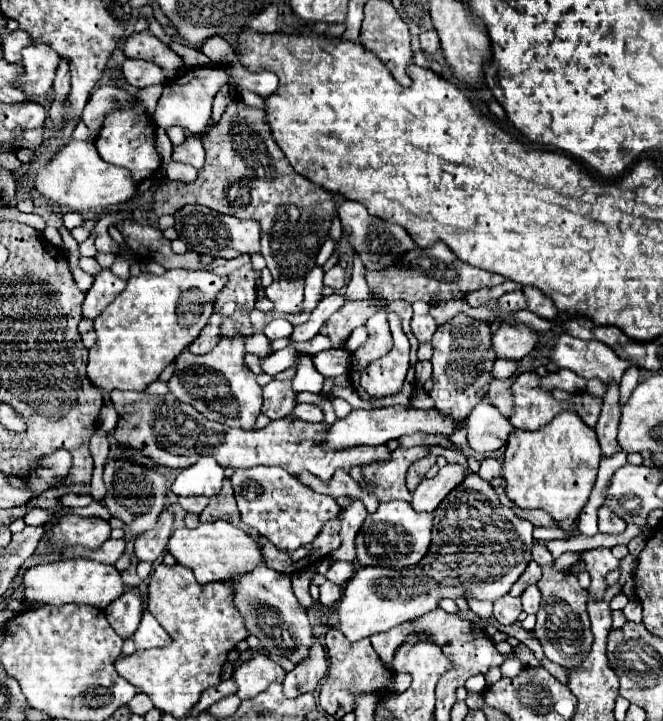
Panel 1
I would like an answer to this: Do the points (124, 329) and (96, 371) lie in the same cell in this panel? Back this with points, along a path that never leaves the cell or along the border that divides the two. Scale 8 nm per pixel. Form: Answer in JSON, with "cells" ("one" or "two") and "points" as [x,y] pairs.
{"cells":"one","points":[[103,347]]}

